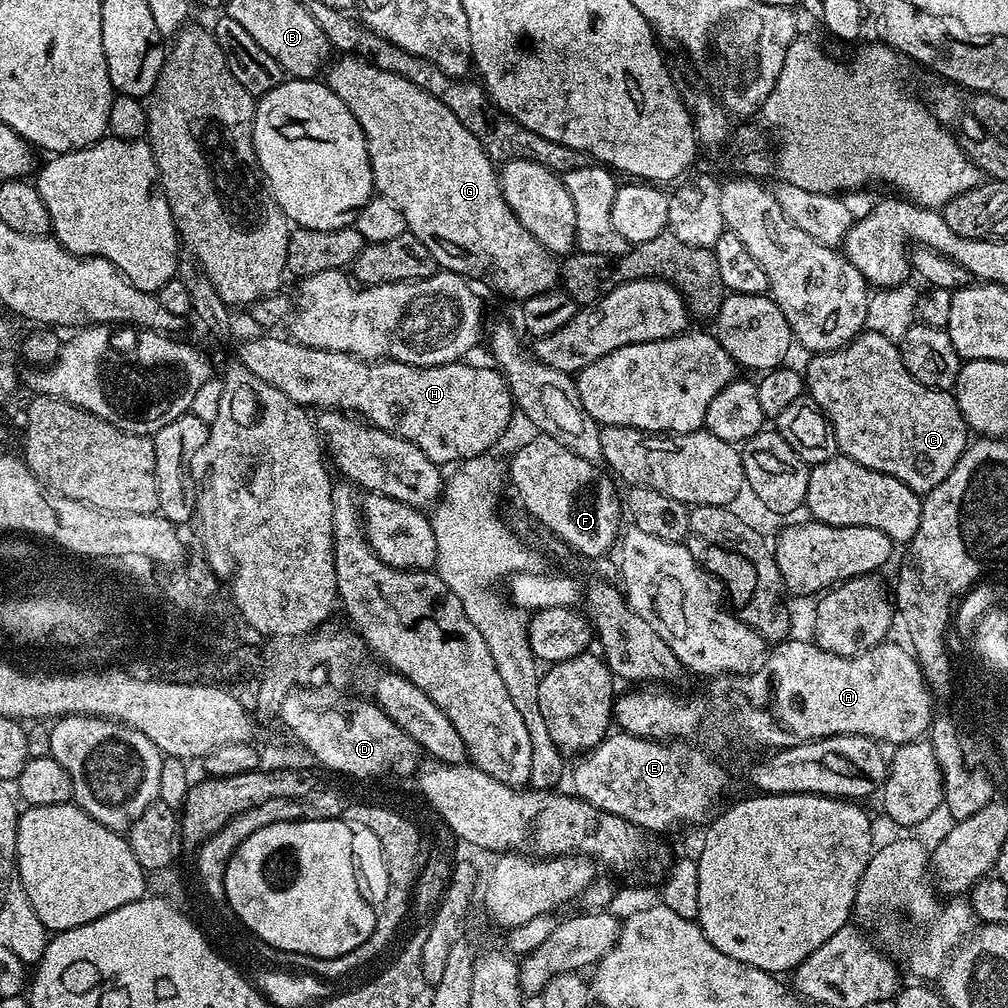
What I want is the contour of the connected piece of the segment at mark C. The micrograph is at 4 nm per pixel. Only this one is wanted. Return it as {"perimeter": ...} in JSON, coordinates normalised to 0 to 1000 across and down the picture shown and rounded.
{"perimeter":[[[860,327],[829,348],[810,351],[800,365],[800,389],[825,420],[830,445],[847,458],[875,470],[890,472],[911,490],[925,488],[946,466],[962,439],[962,426],[947,392],[915,383],[899,367],[892,344],[886,338]]]}

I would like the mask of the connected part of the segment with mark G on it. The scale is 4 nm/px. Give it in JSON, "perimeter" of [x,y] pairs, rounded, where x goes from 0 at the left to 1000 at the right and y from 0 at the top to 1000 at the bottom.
{"perimeter":[[[348,54],[333,59],[324,68],[323,82],[328,91],[343,101],[361,130],[372,189],[387,196],[387,200],[399,208],[405,221],[404,229],[415,235],[427,252],[431,252],[434,263],[469,279],[481,278],[490,289],[509,294],[513,300],[525,298],[535,290],[549,289],[556,276],[553,255],[543,250],[534,236],[510,216],[510,208],[502,204],[493,164],[477,143],[476,136],[462,129],[462,125],[458,125],[458,121],[454,121],[435,97],[423,93],[403,77],[375,69]]]}

